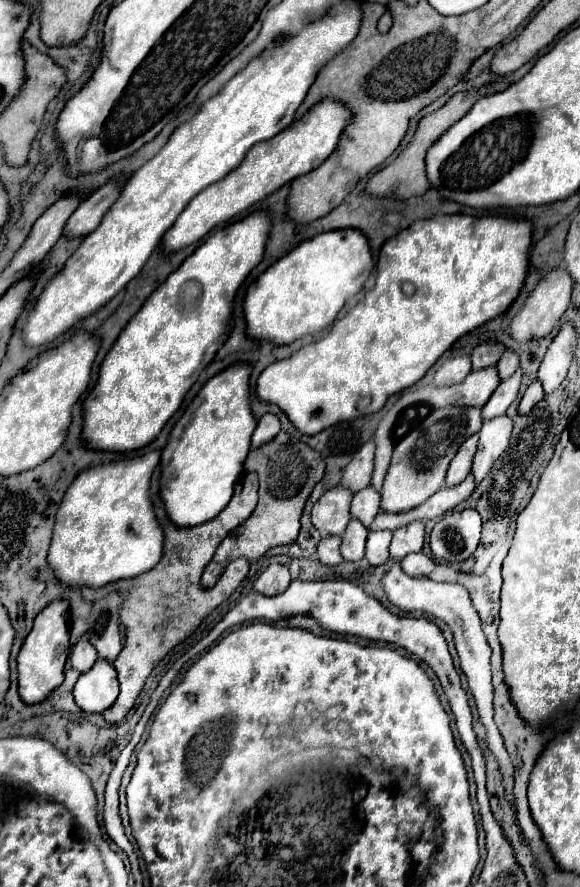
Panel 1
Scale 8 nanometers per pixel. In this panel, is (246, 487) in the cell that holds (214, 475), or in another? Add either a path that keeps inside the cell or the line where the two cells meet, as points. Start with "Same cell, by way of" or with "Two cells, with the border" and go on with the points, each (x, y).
Two cells, with the border (193, 526), (214, 520), (215, 516), (218, 516), (227, 507), (227, 504), (233, 497), (236, 481), (238, 481), (244, 471)

